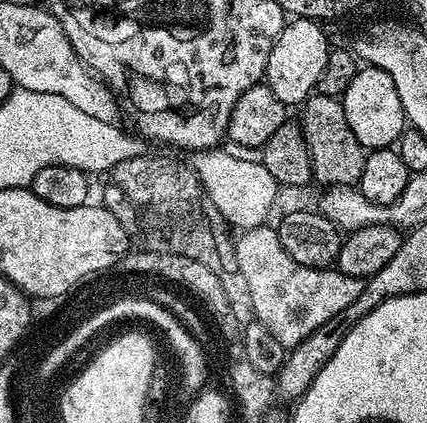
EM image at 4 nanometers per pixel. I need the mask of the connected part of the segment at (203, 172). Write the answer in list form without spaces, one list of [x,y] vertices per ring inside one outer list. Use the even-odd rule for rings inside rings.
[[[214,148],[199,150],[192,155],[191,166],[201,182],[204,197],[214,202],[214,207],[223,208],[223,215],[230,227],[238,226],[238,231],[250,230],[253,226],[260,226],[266,221],[269,209],[277,198],[279,187],[275,176],[267,172],[267,168],[259,160],[253,162],[249,158],[240,158],[232,149]]]

